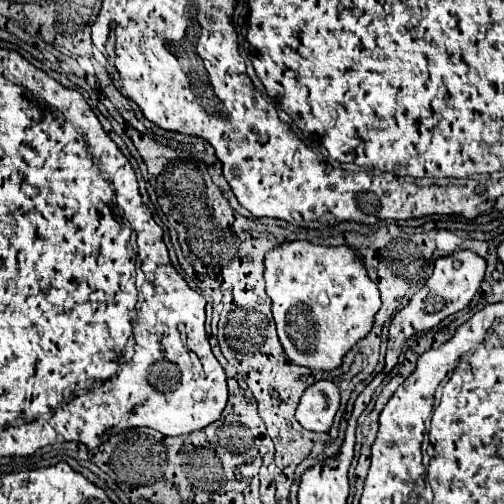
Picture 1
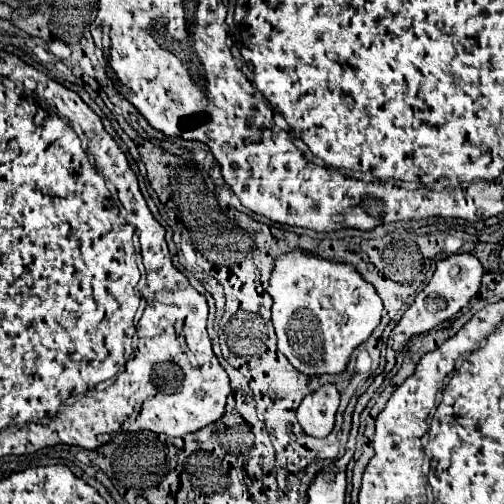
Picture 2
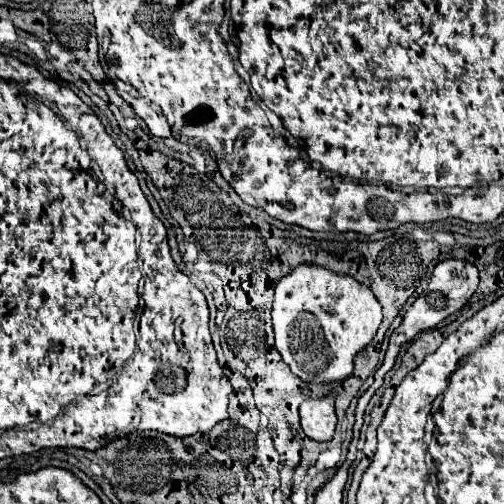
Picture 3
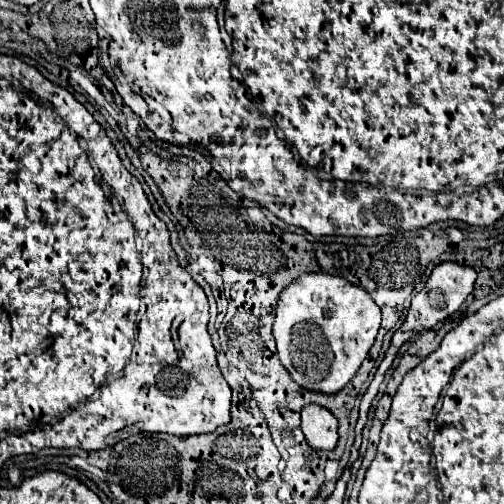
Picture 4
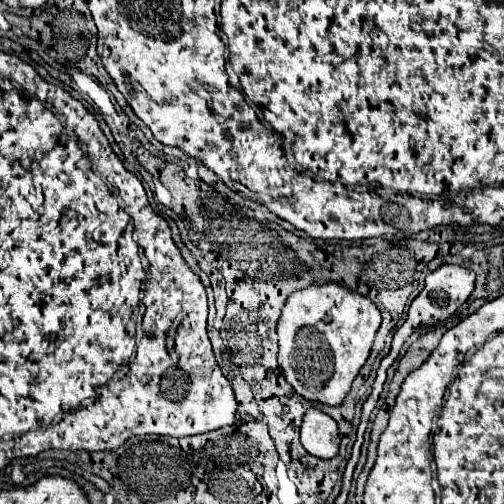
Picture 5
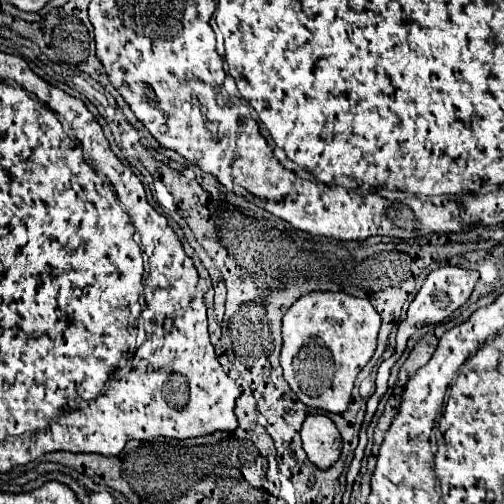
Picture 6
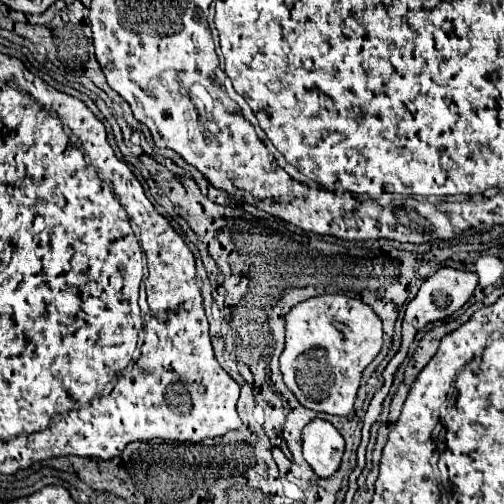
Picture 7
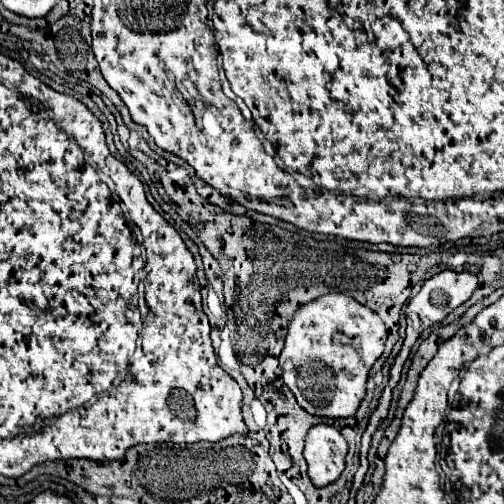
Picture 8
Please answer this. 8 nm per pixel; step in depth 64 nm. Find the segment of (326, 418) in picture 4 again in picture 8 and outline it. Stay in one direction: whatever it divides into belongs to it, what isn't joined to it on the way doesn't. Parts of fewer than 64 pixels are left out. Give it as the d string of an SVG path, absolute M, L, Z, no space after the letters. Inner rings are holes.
M316 424L306 434L304 458L308 462L308 476L314 486L322 488L334 482L344 470L348 444L344 436L328 424Z

